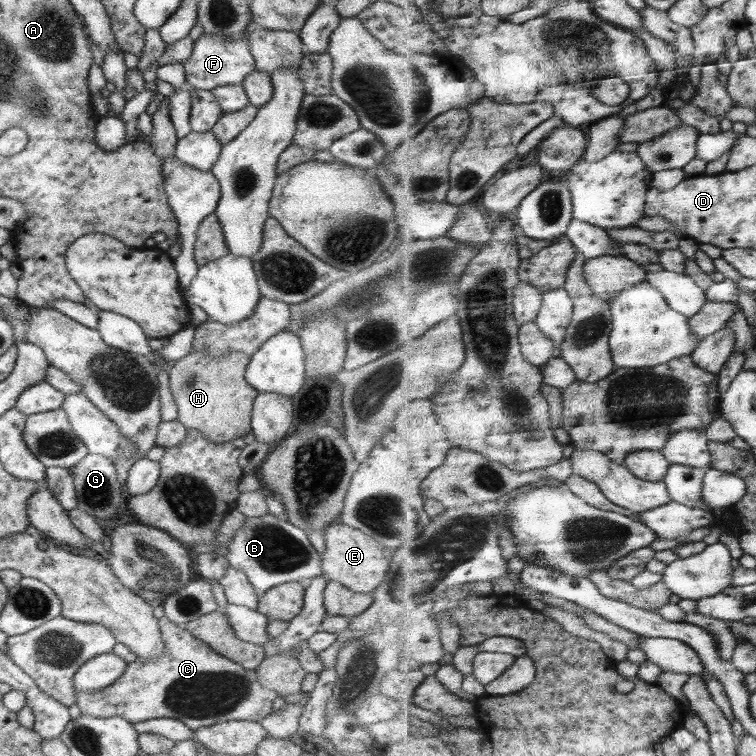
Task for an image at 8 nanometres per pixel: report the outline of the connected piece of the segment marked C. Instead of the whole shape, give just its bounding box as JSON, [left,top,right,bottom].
[76,616,278,731]

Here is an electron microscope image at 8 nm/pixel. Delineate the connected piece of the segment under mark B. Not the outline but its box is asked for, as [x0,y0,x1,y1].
[225,512,322,597]

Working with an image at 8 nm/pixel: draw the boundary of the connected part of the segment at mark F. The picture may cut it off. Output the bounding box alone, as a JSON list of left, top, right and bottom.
[183,33,255,91]

